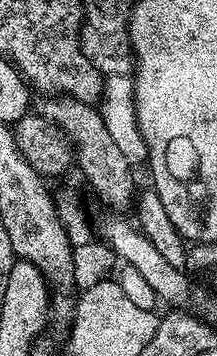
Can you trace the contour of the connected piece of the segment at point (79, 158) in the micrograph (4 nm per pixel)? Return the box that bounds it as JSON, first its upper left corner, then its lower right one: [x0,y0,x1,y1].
[39,97,135,213]

